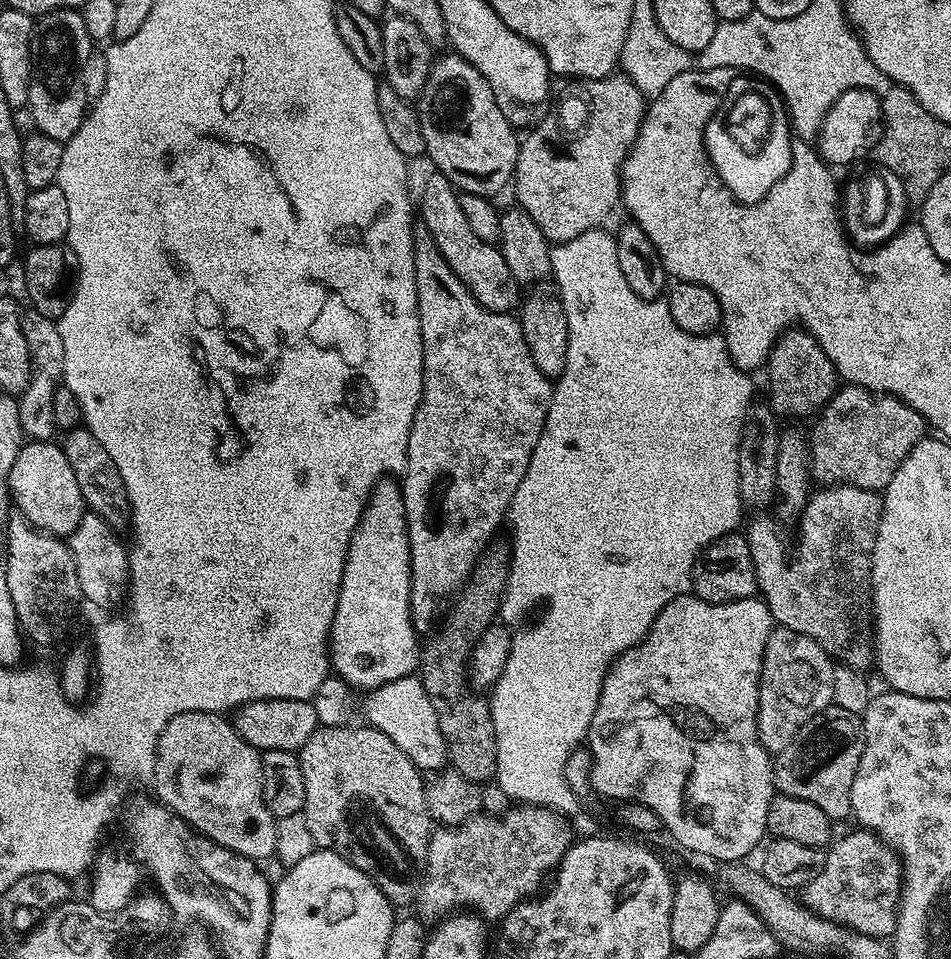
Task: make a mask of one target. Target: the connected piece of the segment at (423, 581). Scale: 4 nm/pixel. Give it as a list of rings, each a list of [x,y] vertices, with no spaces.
[[[423,222],[413,223],[412,238],[424,381],[422,398],[410,426],[402,491],[410,538],[410,614],[417,633],[428,634],[441,619],[440,603],[464,587],[476,561],[489,547],[488,539],[499,524],[505,523],[514,490],[518,490],[518,482],[522,482],[522,474],[530,466],[530,454],[538,446],[538,438],[542,438],[554,384],[534,364],[519,319],[506,312],[486,310],[472,297],[470,289],[442,258],[438,242],[434,242]]]

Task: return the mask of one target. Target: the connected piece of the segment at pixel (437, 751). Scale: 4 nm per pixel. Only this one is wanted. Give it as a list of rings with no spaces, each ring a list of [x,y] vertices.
[[[417,675],[403,676],[371,689],[365,696],[365,720],[371,727],[386,734],[417,769],[426,774],[441,771],[448,762],[448,747],[442,737],[434,704]]]

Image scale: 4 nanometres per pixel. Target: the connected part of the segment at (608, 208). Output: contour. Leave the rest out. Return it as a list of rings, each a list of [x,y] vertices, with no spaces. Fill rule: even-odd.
[[[613,74],[603,76],[597,80],[581,80],[579,78],[569,79],[560,88],[560,93],[556,96],[556,105],[548,112],[548,117],[529,134],[523,137],[520,145],[520,153],[516,159],[516,175],[514,177],[514,188],[516,184],[516,200],[515,203],[526,212],[534,220],[538,222],[538,230],[542,230],[542,234],[553,245],[566,242],[570,238],[578,238],[578,234],[582,234],[591,228],[599,228],[605,223],[604,219],[612,212],[612,207],[617,207],[620,195],[620,170],[624,167],[624,159],[628,157],[628,151],[632,148],[632,143],[638,138],[638,130],[644,121],[646,111],[646,98],[638,90],[638,86],[634,86],[634,82],[630,82],[627,76],[623,74]]]

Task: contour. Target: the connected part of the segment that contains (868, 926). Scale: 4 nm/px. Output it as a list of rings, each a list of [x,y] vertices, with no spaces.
[[[857,827],[856,832],[837,835],[826,849],[822,874],[802,890],[802,900],[817,916],[833,920],[863,936],[891,937],[896,930],[896,911],[900,908],[900,890],[904,869],[895,848],[881,836]]]

